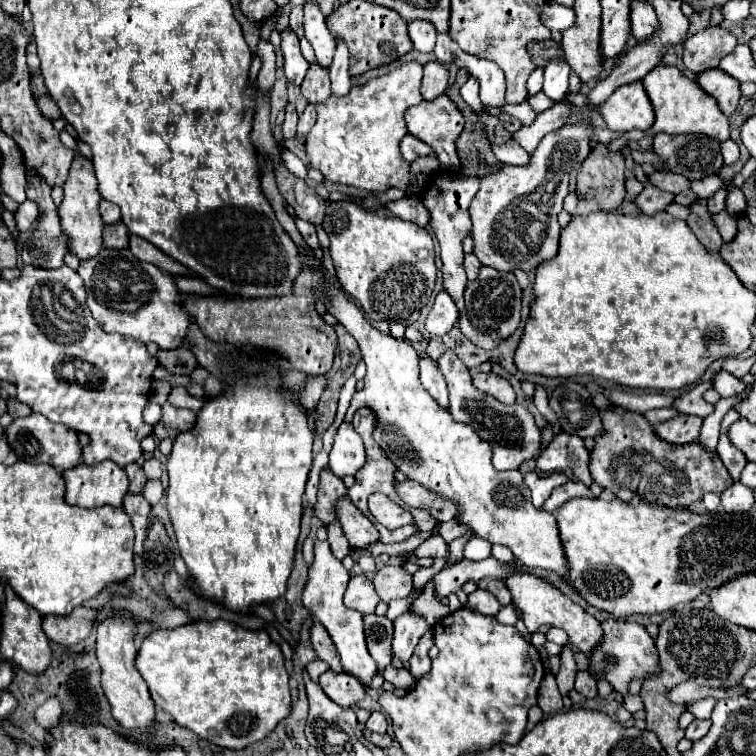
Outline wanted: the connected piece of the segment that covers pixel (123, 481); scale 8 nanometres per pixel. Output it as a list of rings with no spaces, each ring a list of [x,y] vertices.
[[[112,460],[102,462],[98,468],[78,464],[62,472],[62,478],[66,482],[64,500],[80,508],[100,508],[106,504],[122,508],[122,498],[130,484],[124,468],[116,466]]]

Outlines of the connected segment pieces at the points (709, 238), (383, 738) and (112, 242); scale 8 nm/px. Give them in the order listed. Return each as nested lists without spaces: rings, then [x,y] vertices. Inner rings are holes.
[[[696,200],[696,202],[692,204],[692,212],[690,212],[690,216],[688,216],[686,222],[688,222],[688,226],[694,230],[694,234],[698,236],[700,244],[702,244],[706,250],[710,250],[712,254],[720,252],[722,238],[720,238],[716,226],[714,226],[712,220],[710,220],[710,212],[708,212],[708,208],[706,208],[706,200]]]
[[[364,728],[364,736],[366,736],[372,744],[376,744],[376,746],[380,746],[380,748],[388,748],[388,746],[392,744],[392,736],[390,736],[390,734],[376,734],[376,732],[370,732],[370,730]]]
[[[122,222],[106,226],[102,232],[102,240],[104,248],[114,248],[114,250],[128,248],[128,228]]]

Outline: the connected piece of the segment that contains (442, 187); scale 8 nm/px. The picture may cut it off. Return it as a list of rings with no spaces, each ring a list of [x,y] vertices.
[[[438,168],[428,176],[428,186],[422,192],[422,202],[430,210],[430,216],[432,216],[430,228],[434,230],[434,234],[440,242],[440,256],[442,256],[442,264],[444,264],[442,266],[444,288],[448,294],[452,294],[454,302],[460,302],[466,282],[468,282],[464,266],[462,266],[462,258],[464,258],[462,240],[466,238],[466,234],[470,232],[470,226],[472,226],[470,216],[468,216],[468,206],[480,186],[480,178],[460,178],[460,176],[462,174],[458,170],[452,172],[452,170]]]

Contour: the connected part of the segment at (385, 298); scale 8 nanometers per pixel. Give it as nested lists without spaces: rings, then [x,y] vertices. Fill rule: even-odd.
[[[332,202],[326,210],[322,226],[330,238],[330,256],[342,290],[348,292],[348,296],[362,308],[362,312],[370,320],[376,322],[406,320],[412,312],[418,312],[428,304],[436,284],[436,266],[434,266],[434,242],[426,228],[396,218],[388,208],[372,212],[352,202]]]

